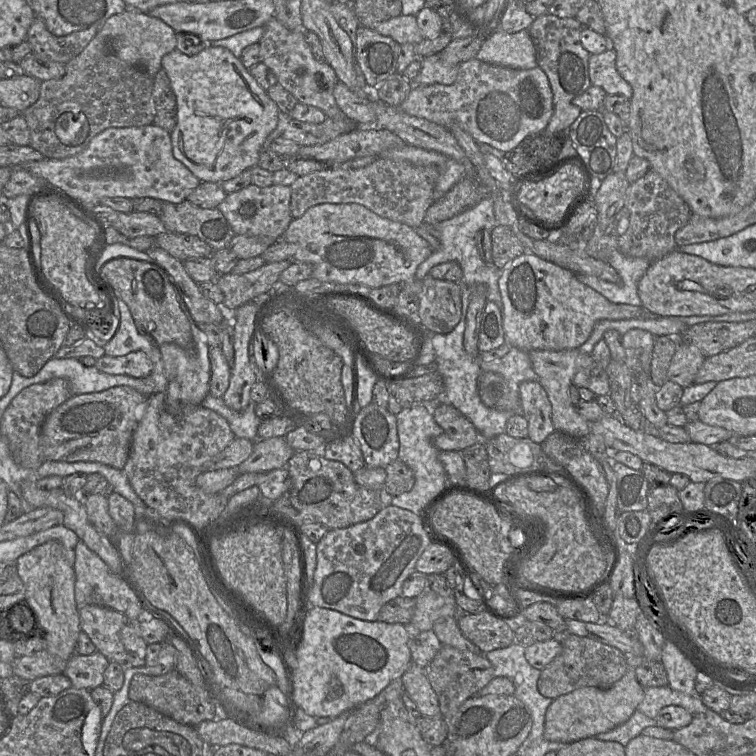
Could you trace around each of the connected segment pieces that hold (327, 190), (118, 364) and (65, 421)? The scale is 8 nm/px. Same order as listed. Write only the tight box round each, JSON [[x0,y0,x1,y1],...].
[[290,158,440,228],[94,351,153,378],[41,386,149,470]]

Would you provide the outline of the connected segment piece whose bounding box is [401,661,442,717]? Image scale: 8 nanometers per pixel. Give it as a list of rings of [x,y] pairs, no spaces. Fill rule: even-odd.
[[[411,661],[401,680],[405,692],[413,699],[423,716],[442,716],[438,697],[428,680],[425,668]]]

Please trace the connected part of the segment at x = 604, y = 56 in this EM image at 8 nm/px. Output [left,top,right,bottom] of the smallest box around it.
[588,48,632,100]

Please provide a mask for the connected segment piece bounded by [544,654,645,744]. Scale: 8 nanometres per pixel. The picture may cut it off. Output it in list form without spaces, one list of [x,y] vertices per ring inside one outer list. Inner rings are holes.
[[[632,654],[624,655],[627,671],[611,687],[581,687],[553,699],[545,714],[544,738],[546,740],[570,744],[610,731],[632,716],[644,698],[644,688],[636,679],[635,669],[645,658]]]

